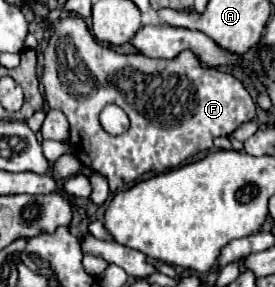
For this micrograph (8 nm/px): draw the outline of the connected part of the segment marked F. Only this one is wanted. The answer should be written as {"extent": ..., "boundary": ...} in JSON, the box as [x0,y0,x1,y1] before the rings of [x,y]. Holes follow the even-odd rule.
{"extent":[42,16,256,190],"boundary":[[[66,16],[56,22],[48,46],[44,50],[44,72],[42,72],[44,100],[50,108],[58,108],[66,114],[70,122],[70,136],[80,136],[72,144],[74,154],[82,164],[100,172],[108,178],[110,190],[122,190],[126,184],[140,180],[144,174],[160,174],[170,168],[178,168],[188,158],[198,156],[214,148],[216,136],[232,134],[240,124],[256,118],[256,102],[250,98],[246,88],[234,76],[228,76],[216,68],[204,68],[192,52],[184,52],[174,60],[148,58],[144,54],[118,54],[106,44],[98,42],[88,30],[80,16]],[[106,104],[118,104],[130,118],[128,132],[120,136],[110,136],[102,130],[98,116]]]}

